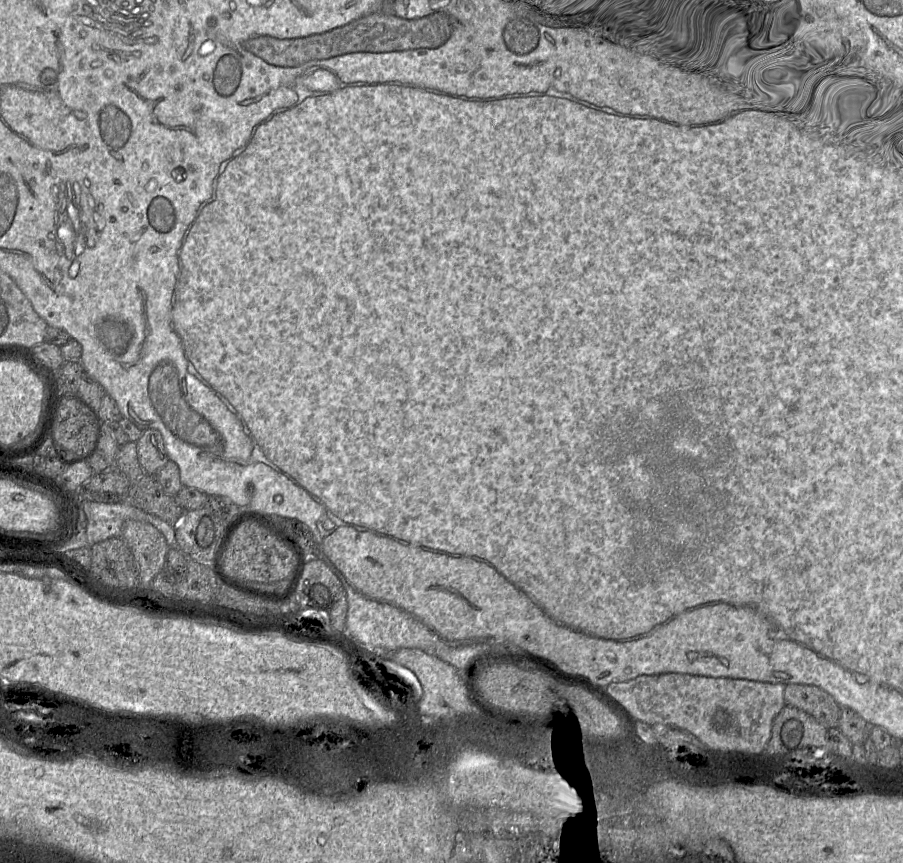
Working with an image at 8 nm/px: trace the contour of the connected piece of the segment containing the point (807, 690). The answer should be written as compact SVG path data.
M787 684L784 688L786 705L805 711L826 727L838 727L841 706L823 689L806 684Z

